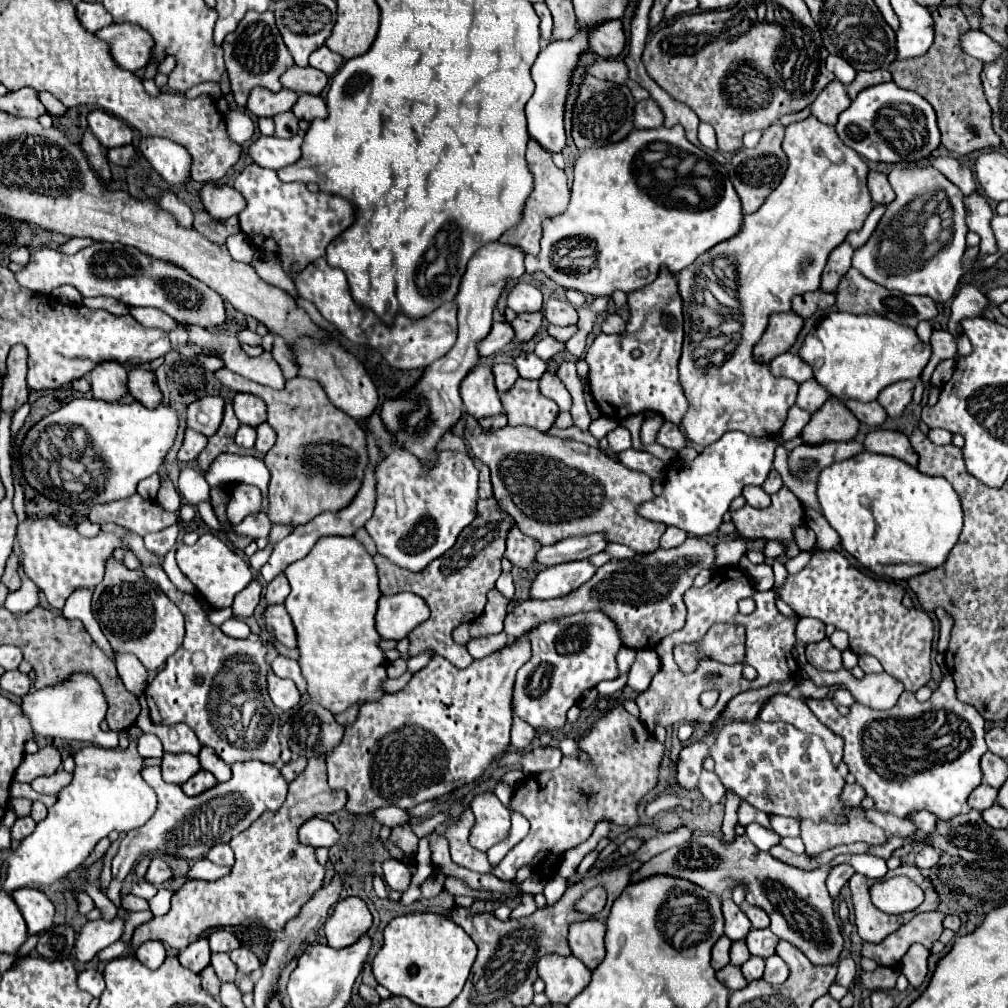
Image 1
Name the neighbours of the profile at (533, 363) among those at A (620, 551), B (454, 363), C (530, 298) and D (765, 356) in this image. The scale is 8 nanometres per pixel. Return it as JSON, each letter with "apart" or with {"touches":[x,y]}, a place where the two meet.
{"A":"apart","B":"apart","C":"apart","D":"apart"}

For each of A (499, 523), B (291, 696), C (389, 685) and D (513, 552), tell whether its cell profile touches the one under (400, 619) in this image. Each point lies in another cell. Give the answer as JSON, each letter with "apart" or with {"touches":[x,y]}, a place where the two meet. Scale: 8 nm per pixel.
{"A":{"touches":[420,597]},"B":"apart","C":"apart","D":"apart"}

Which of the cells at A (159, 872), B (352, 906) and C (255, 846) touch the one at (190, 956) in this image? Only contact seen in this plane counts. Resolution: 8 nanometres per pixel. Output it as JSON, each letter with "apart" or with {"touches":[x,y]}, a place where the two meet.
{"A":"apart","B":"apart","C":{"touches":[192,942]}}

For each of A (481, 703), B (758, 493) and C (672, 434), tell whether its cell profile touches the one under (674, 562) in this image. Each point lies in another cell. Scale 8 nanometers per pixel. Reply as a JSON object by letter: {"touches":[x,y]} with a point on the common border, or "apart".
{"A":{"touches":[518,637]},"B":"apart","C":"apart"}

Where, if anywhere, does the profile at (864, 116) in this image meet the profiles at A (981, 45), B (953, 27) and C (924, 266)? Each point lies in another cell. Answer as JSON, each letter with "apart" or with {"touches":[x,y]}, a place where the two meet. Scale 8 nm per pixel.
{"A":"apart","B":{"touches":[926,101]},"C":{"touches":[906,165]}}

